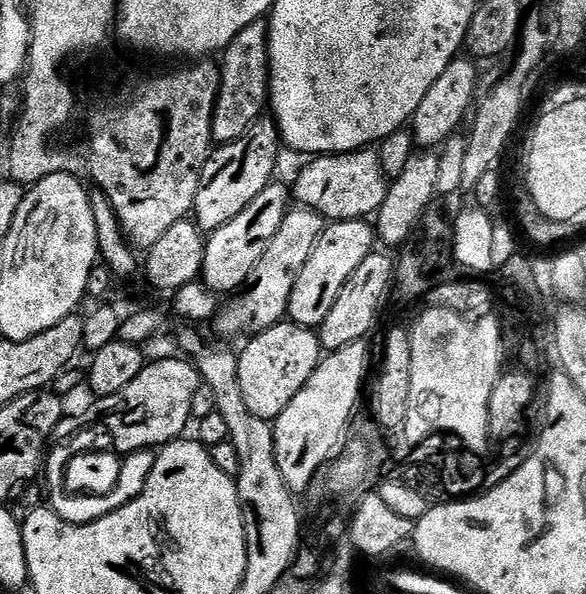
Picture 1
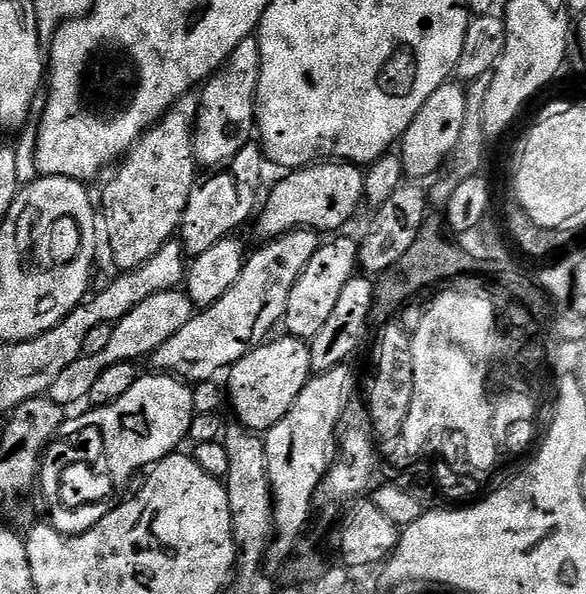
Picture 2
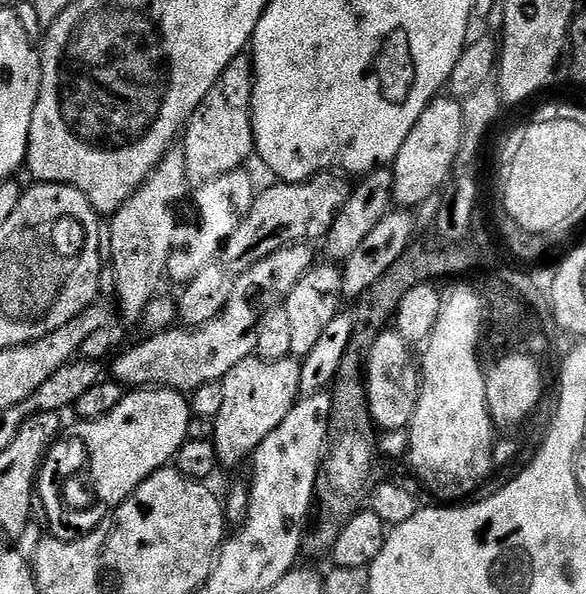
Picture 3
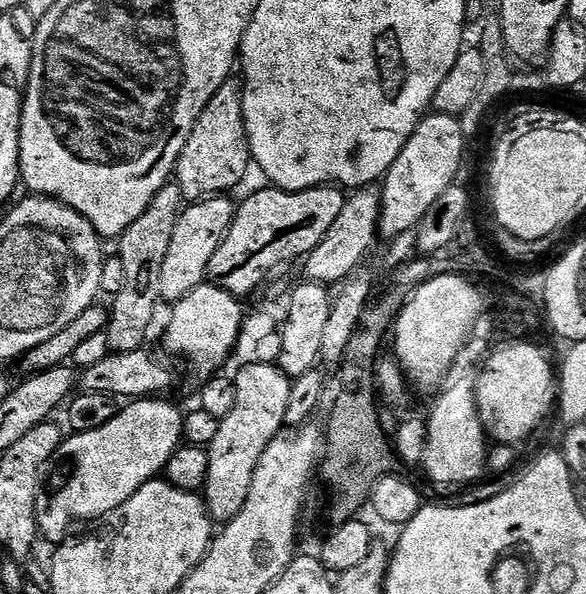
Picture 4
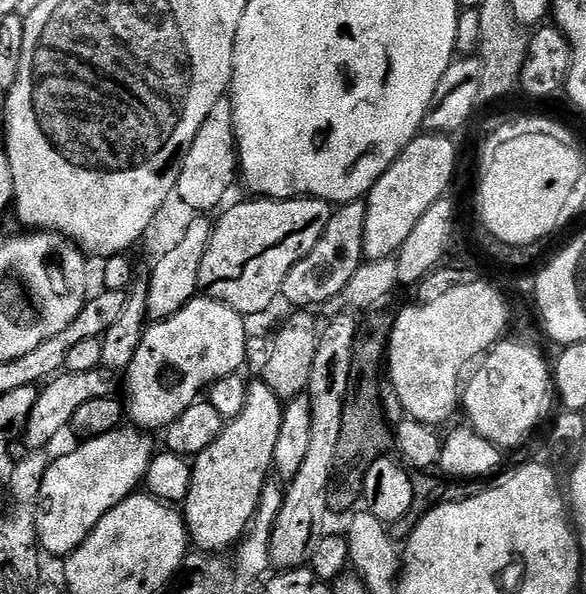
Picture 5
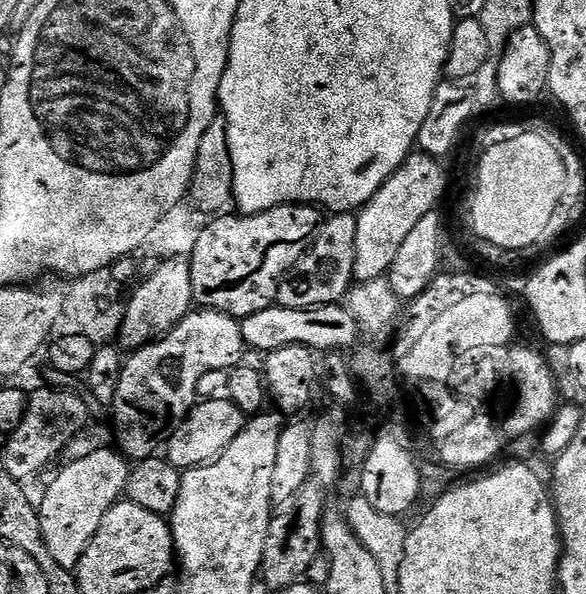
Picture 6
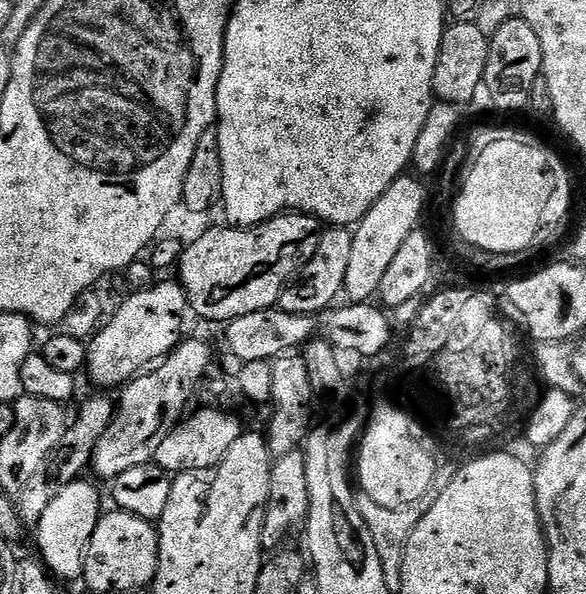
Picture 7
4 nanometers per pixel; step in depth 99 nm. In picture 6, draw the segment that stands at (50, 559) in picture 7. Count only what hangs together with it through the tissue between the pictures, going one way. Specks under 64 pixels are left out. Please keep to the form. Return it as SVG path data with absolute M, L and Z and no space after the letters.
M115 447L112 448L100 448L70 461L45 490L44 501L39 501L42 538L58 566L75 569L86 546L90 546L94 534L98 534L102 518L106 518L109 510L125 495L130 464Z

